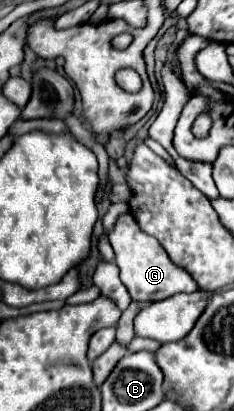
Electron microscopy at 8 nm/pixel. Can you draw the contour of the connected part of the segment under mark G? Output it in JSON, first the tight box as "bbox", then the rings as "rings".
{"bbox":[108,213,200,303],"rings":[[[130,213],[120,215],[120,219],[116,221],[114,231],[108,235],[108,239],[116,253],[116,265],[120,267],[120,279],[126,285],[126,289],[134,301],[152,303],[152,301],[168,299],[176,293],[200,291],[200,285],[194,283],[192,275],[188,275],[186,269],[172,263],[168,253],[164,251],[164,247],[154,237],[138,231],[136,221],[132,219]]]}

